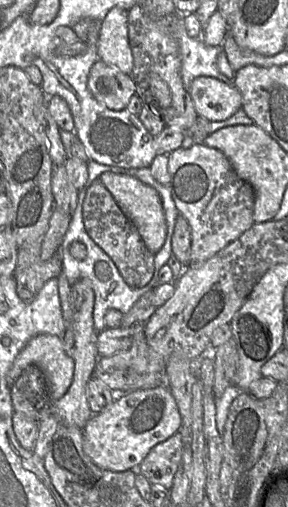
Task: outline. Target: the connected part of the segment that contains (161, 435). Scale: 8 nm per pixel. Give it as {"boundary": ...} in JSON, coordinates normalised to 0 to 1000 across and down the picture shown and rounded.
{"boundary":[[[573,757],[458,769],[406,781],[351,813],[319,819],[288,844],[288,888],[354,925],[403,931],[476,927],[521,888],[618,852],[628,836],[618,801]]]}

